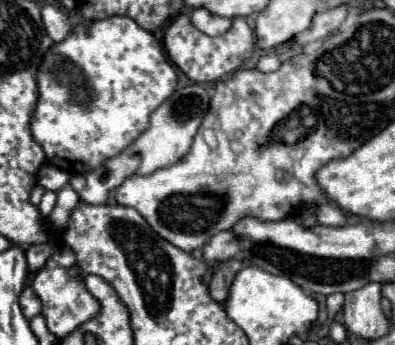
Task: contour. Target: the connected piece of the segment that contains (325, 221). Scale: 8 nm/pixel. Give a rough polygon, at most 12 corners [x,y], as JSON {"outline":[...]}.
{"outline":[[331,202],[317,210],[317,222],[335,228],[349,224],[343,212]]}

